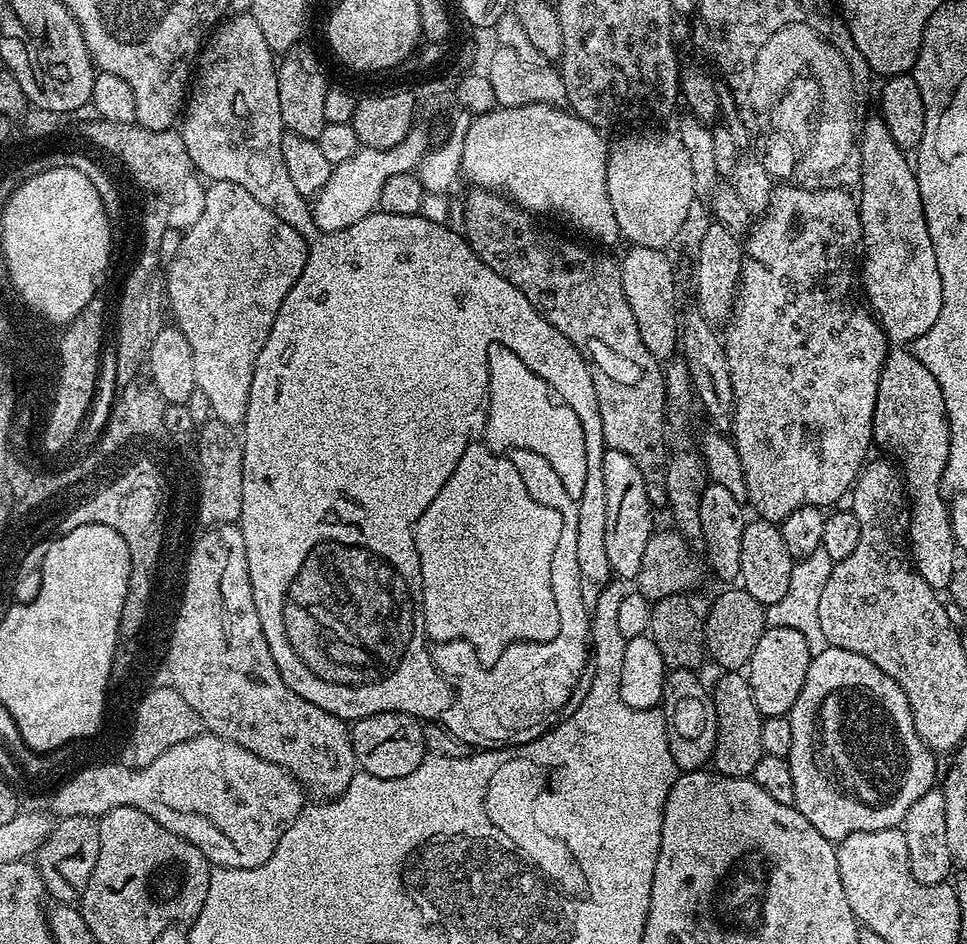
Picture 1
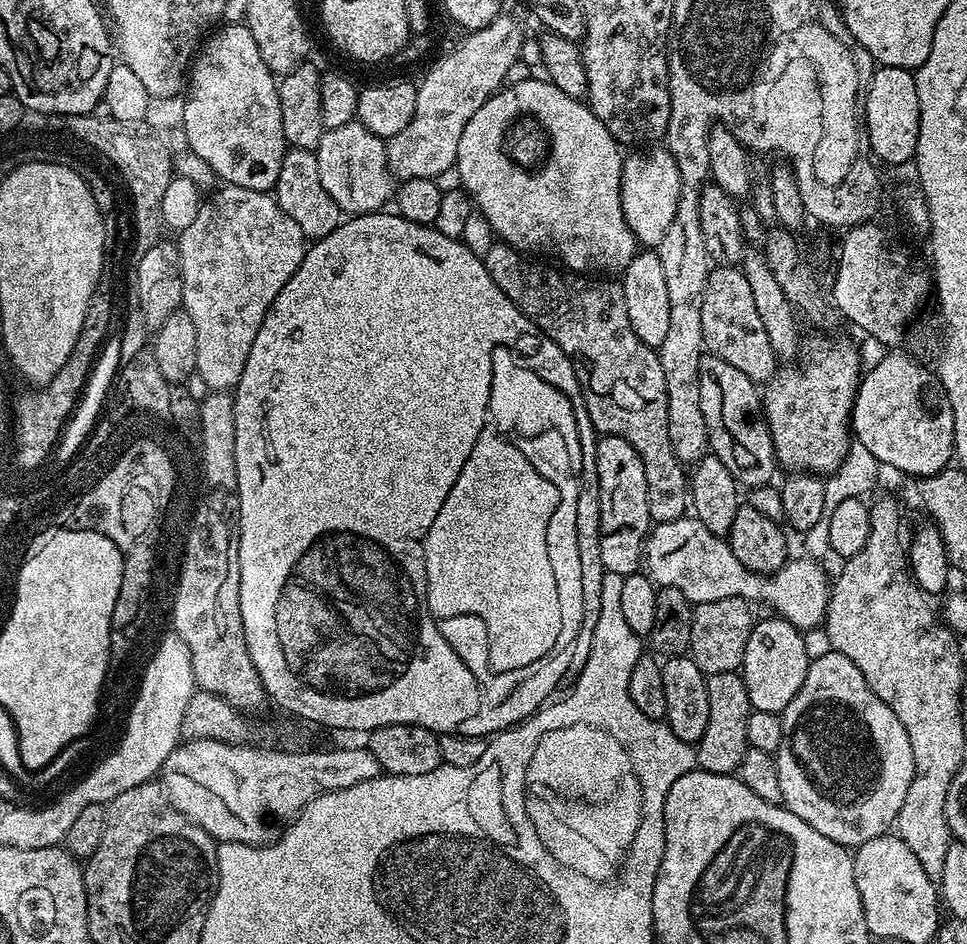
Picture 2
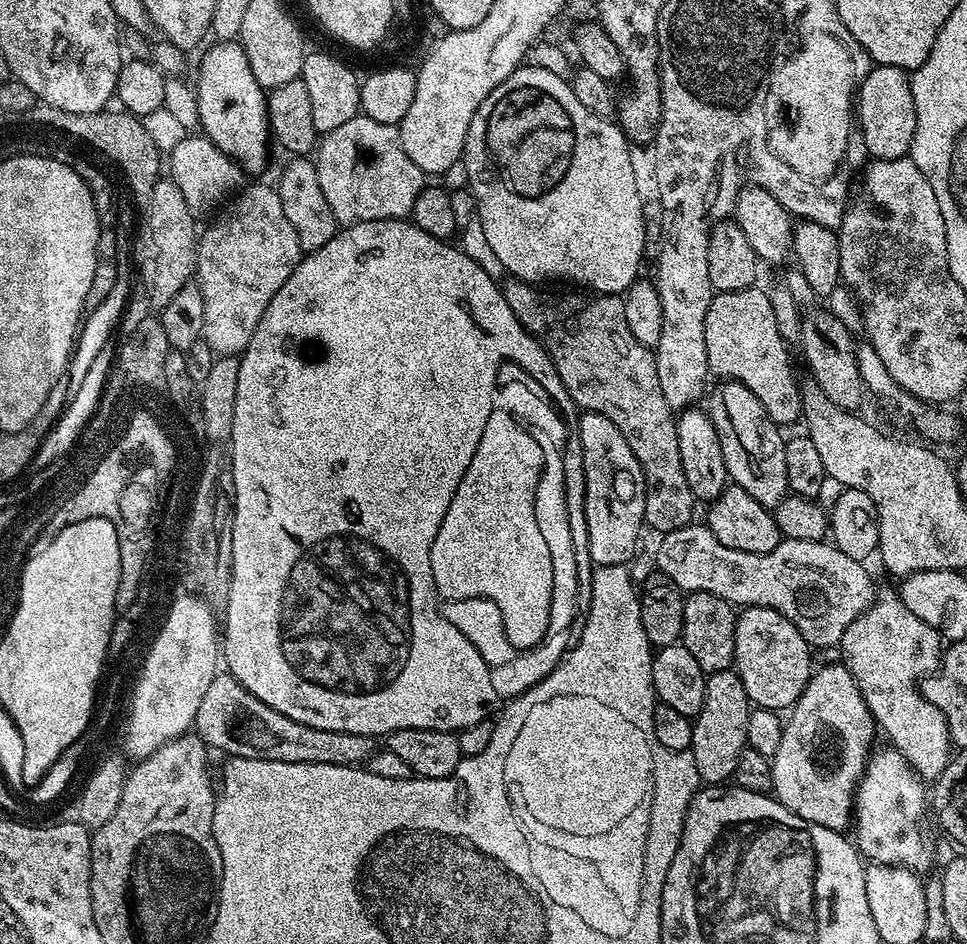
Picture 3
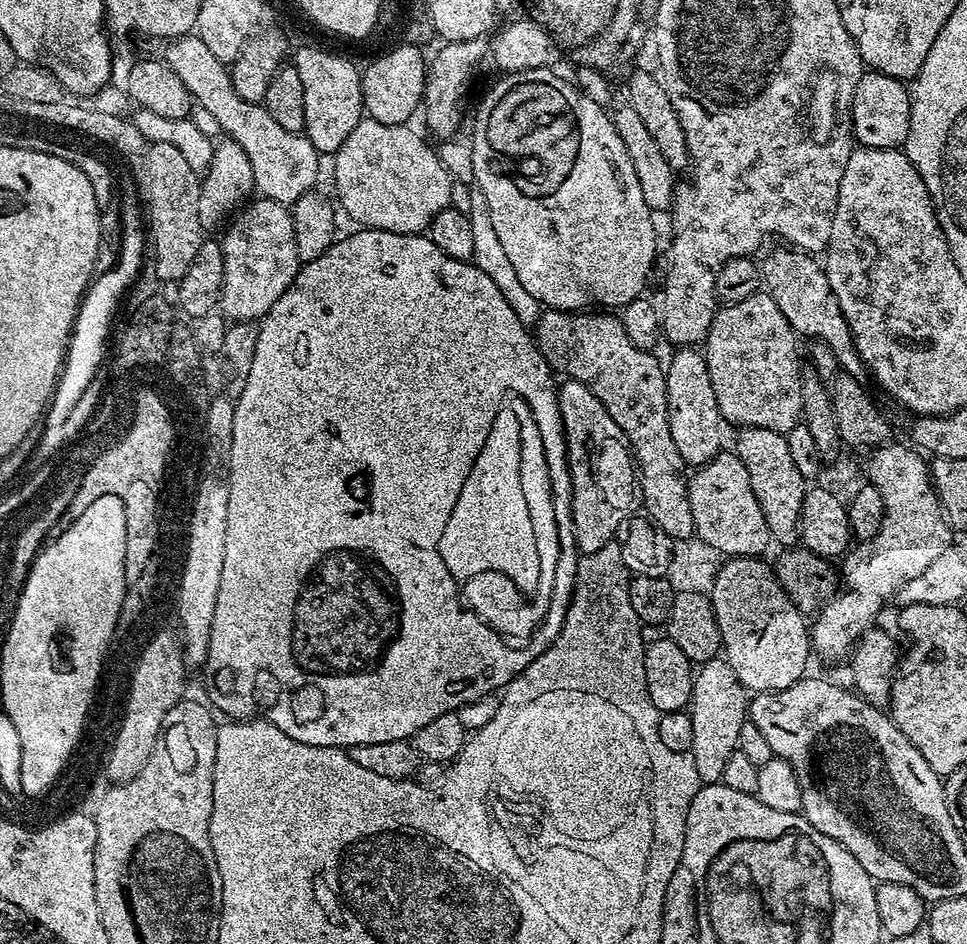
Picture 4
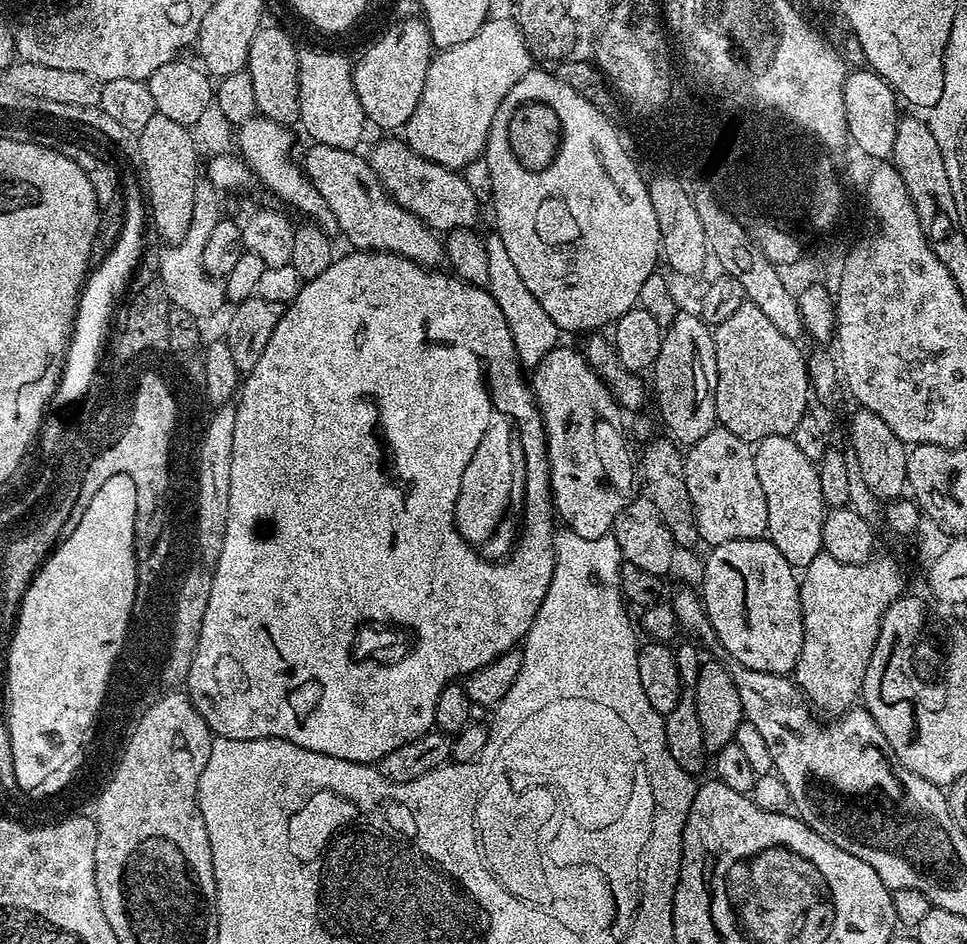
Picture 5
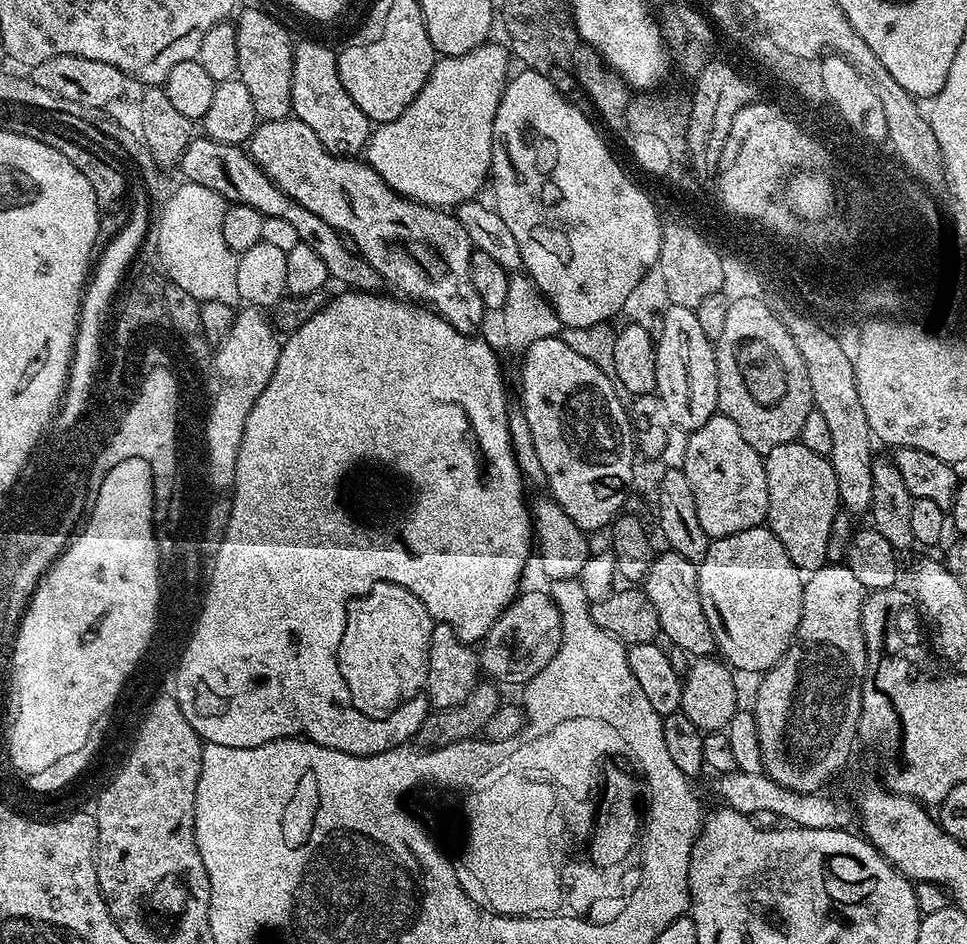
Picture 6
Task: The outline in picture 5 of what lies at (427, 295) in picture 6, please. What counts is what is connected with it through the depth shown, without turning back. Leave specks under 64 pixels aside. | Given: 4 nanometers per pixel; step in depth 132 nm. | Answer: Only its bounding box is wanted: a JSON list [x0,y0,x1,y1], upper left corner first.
[302,143,442,266]

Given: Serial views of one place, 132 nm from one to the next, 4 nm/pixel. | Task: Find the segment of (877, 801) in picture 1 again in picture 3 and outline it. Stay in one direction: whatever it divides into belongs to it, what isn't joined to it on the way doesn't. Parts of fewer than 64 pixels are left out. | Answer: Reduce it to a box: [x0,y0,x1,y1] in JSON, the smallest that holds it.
[772,663,878,832]

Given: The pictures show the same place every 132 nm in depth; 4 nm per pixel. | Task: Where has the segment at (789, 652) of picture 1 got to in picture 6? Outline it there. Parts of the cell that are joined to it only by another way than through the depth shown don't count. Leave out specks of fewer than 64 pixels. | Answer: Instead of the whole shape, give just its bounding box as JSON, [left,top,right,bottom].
[698,526,805,674]

